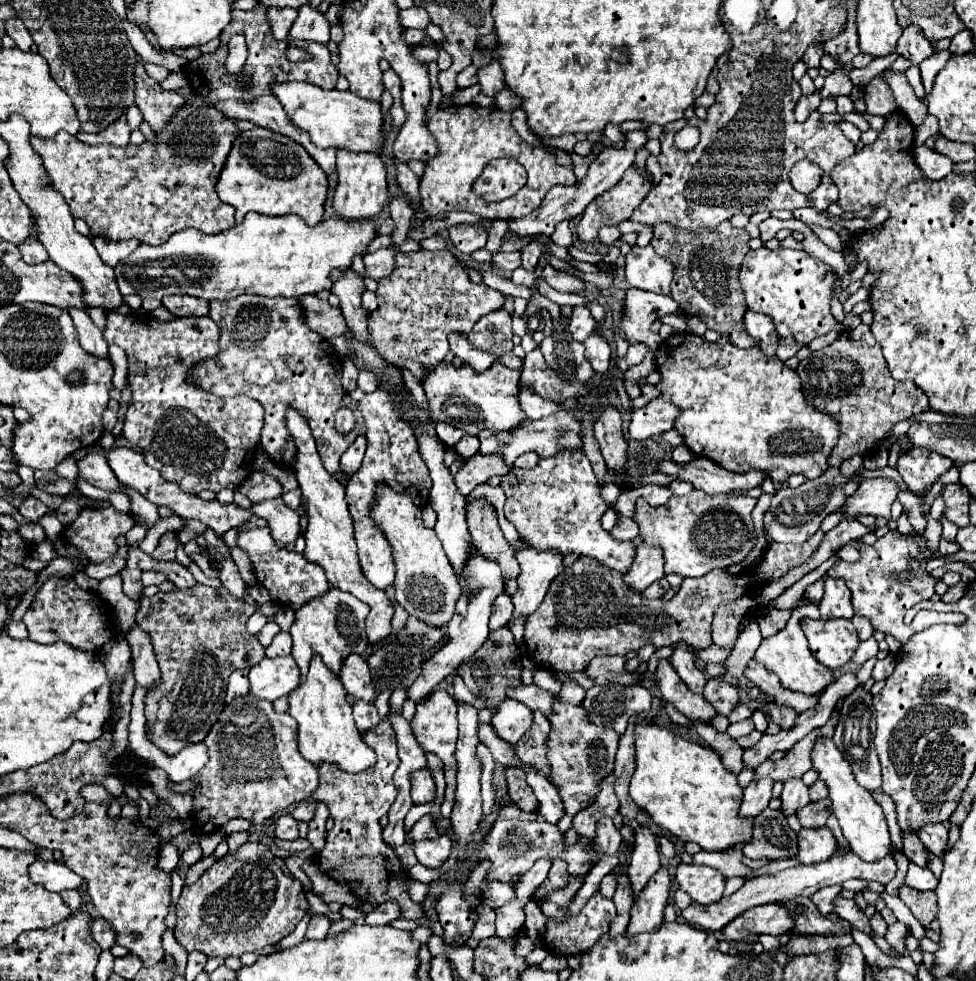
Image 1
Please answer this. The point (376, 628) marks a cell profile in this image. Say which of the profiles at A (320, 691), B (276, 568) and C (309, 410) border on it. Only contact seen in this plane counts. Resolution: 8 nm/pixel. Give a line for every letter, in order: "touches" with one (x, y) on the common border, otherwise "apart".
A: apart
B: touches (318, 565)
C: touches (312, 437)

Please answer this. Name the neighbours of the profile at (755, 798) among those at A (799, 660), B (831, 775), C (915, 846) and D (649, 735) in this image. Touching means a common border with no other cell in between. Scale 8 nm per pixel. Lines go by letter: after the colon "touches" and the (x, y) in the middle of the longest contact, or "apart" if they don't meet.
A: apart
B: apart
C: apart
D: touches (740, 806)

